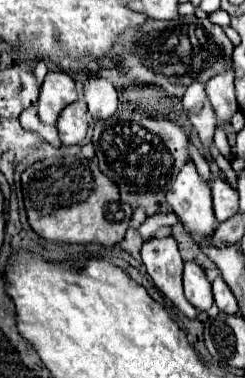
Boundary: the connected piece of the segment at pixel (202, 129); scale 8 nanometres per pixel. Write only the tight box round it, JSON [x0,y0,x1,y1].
[180,83,216,151]

